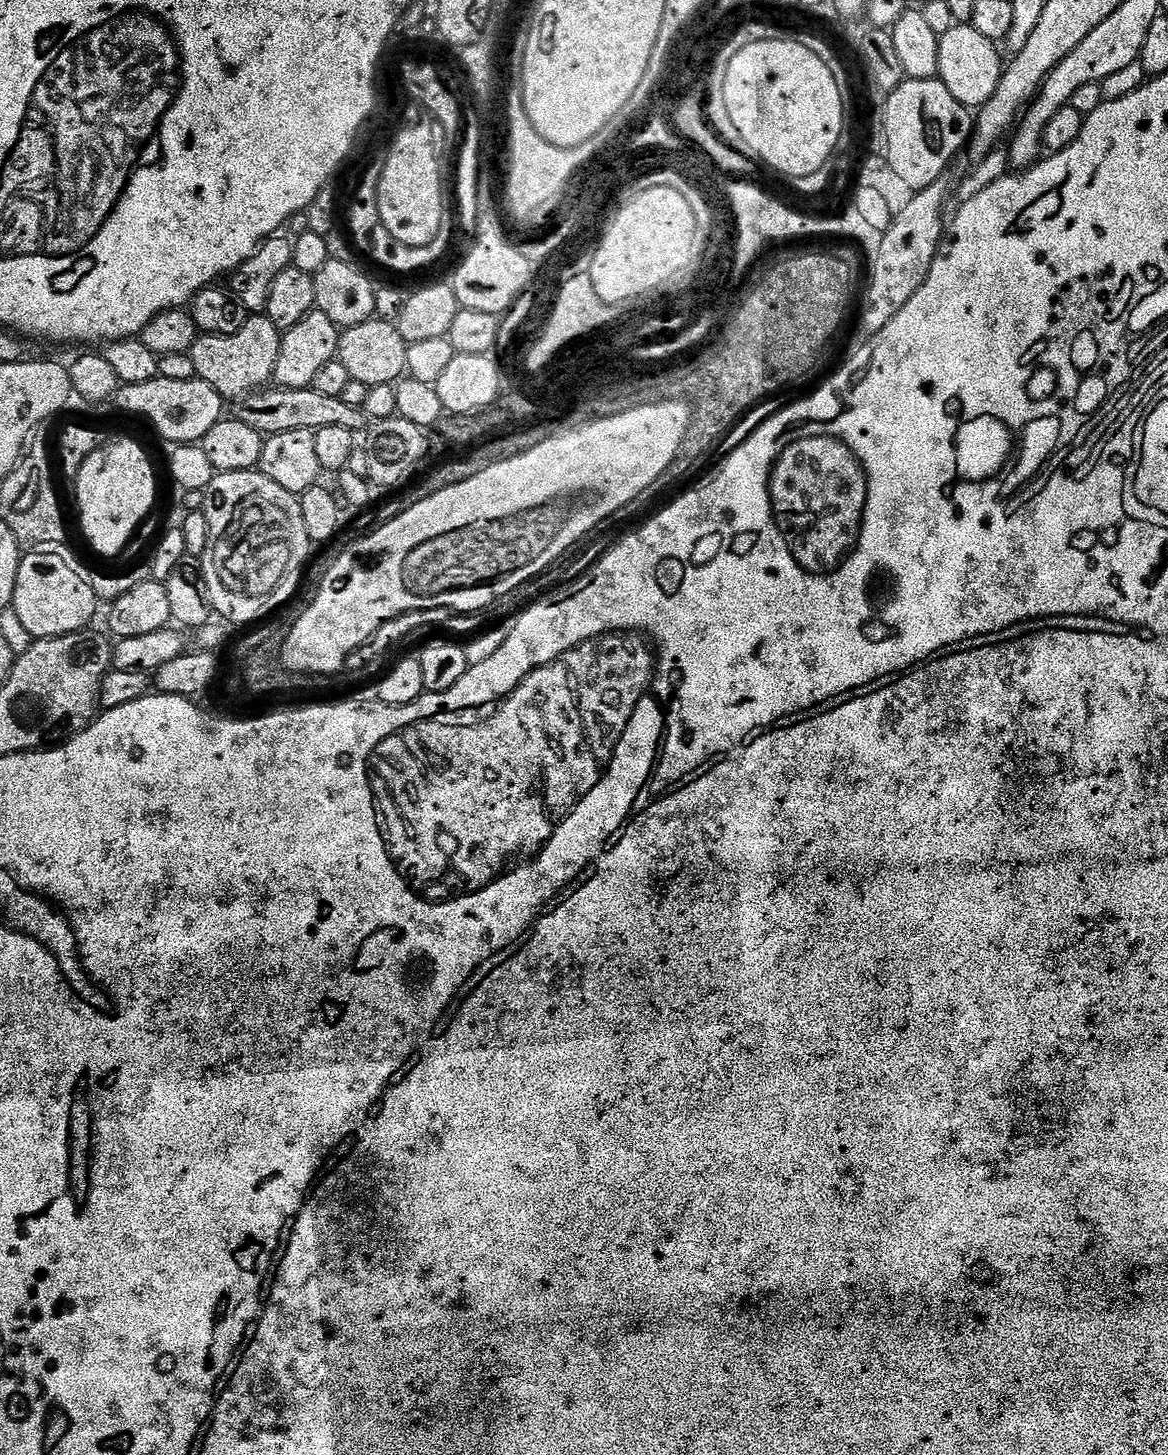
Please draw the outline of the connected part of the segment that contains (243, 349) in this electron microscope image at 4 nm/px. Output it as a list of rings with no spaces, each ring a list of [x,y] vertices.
[[[264,314],[249,315],[246,326],[242,326],[242,330],[238,330],[238,334],[226,334],[225,336],[197,335],[190,353],[194,362],[196,379],[202,382],[210,382],[210,386],[214,386],[214,390],[218,390],[218,394],[222,394],[225,401],[228,402],[237,400],[240,396],[245,396],[251,392],[260,391],[272,380],[274,366],[278,362],[281,335],[281,332],[274,326],[274,322],[270,322],[267,315]]]

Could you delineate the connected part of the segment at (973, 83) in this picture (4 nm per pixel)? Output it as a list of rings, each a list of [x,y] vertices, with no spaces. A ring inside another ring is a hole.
[[[956,23],[945,36],[940,37],[938,46],[938,79],[945,84],[950,94],[969,110],[979,110],[998,90],[1000,76],[1006,67],[1000,61],[997,41],[978,34],[969,24]]]

